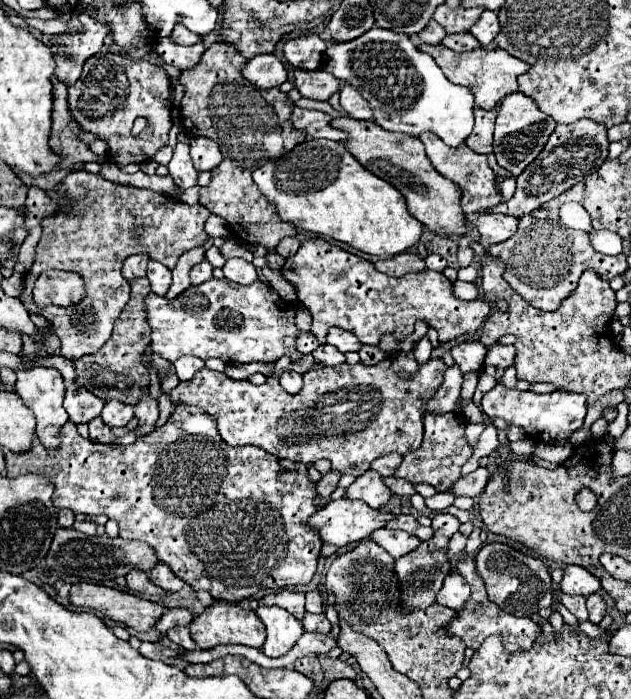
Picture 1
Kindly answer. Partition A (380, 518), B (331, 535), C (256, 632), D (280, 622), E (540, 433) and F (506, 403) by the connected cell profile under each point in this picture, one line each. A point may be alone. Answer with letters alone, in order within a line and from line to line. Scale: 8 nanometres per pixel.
A B
C
D
E F

